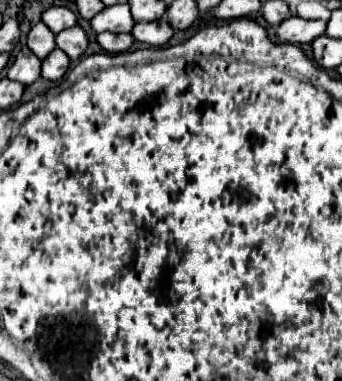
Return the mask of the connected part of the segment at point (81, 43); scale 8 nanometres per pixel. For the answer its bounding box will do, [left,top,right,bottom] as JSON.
[56,25,88,59]

